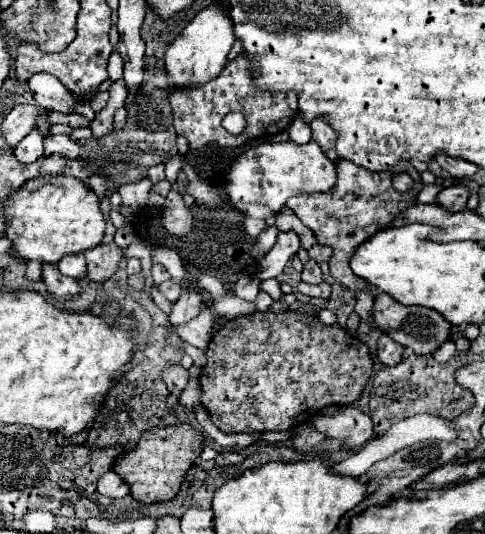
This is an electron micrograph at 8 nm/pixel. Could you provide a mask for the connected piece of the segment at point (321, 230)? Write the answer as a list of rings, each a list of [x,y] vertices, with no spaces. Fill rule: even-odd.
[[[340,158],[336,162],[336,174],[338,180],[334,184],[334,188],[326,194],[300,194],[294,196],[292,200],[288,200],[288,208],[316,234],[320,244],[328,244],[334,250],[334,256],[330,258],[330,274],[336,282],[340,282],[344,288],[348,288],[350,292],[358,294],[358,292],[374,292],[372,284],[368,284],[366,280],[360,280],[360,276],[356,276],[350,270],[350,258],[356,252],[356,248],[366,242],[370,236],[374,236],[376,232],[388,228],[394,224],[394,220],[406,212],[410,206],[414,206],[418,200],[420,190],[424,188],[424,182],[420,180],[420,174],[416,172],[416,168],[408,162],[408,160],[400,160],[392,172],[370,172],[362,166],[356,166],[350,160]],[[396,172],[408,172],[414,178],[414,190],[408,194],[400,194],[392,188],[392,174]]]

